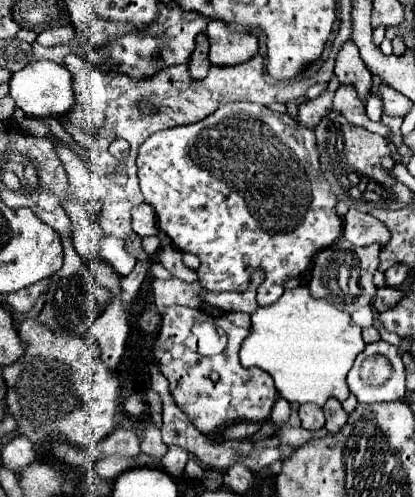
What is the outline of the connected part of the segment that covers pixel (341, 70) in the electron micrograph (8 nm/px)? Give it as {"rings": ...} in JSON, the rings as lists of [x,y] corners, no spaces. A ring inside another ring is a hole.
{"rings":[[[346,42],[342,50],[336,56],[336,68],[334,74],[340,82],[340,86],[356,86],[356,92],[360,94],[360,100],[366,104],[366,96],[372,86],[372,74],[364,66],[358,48],[354,42]]]}

